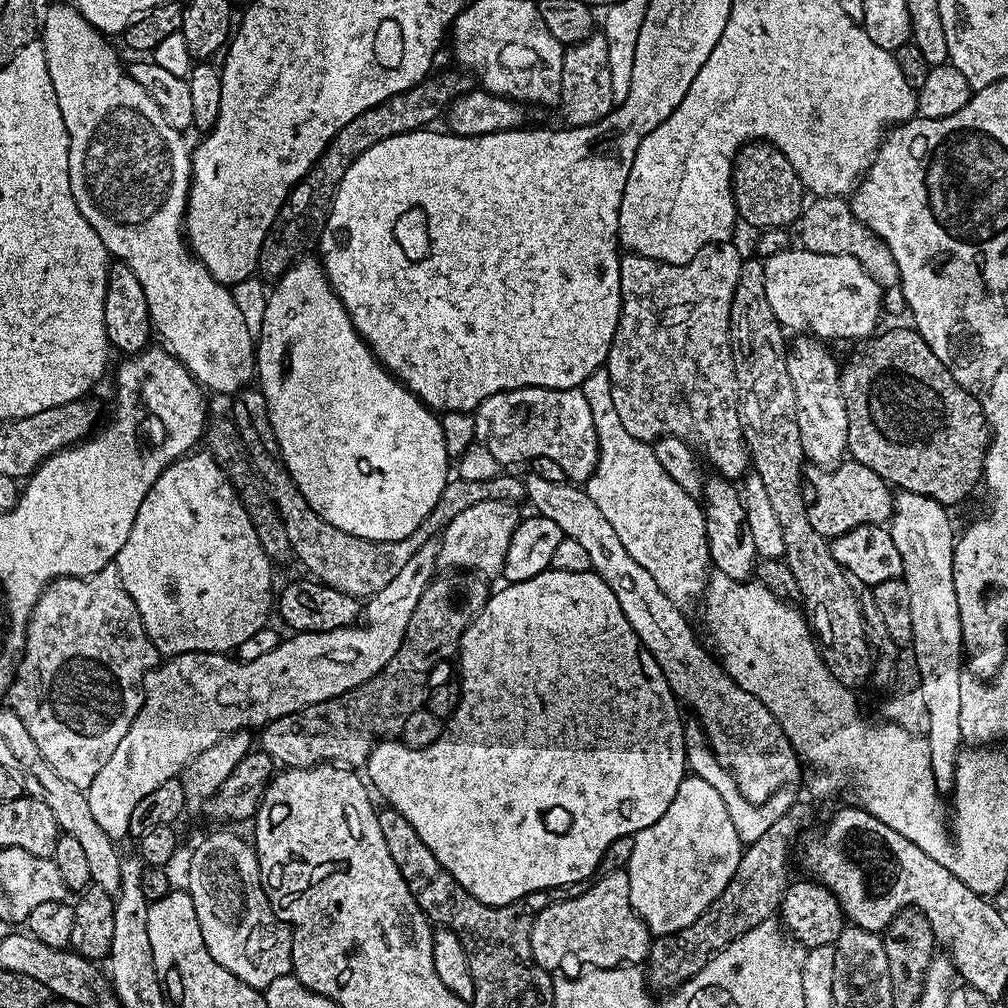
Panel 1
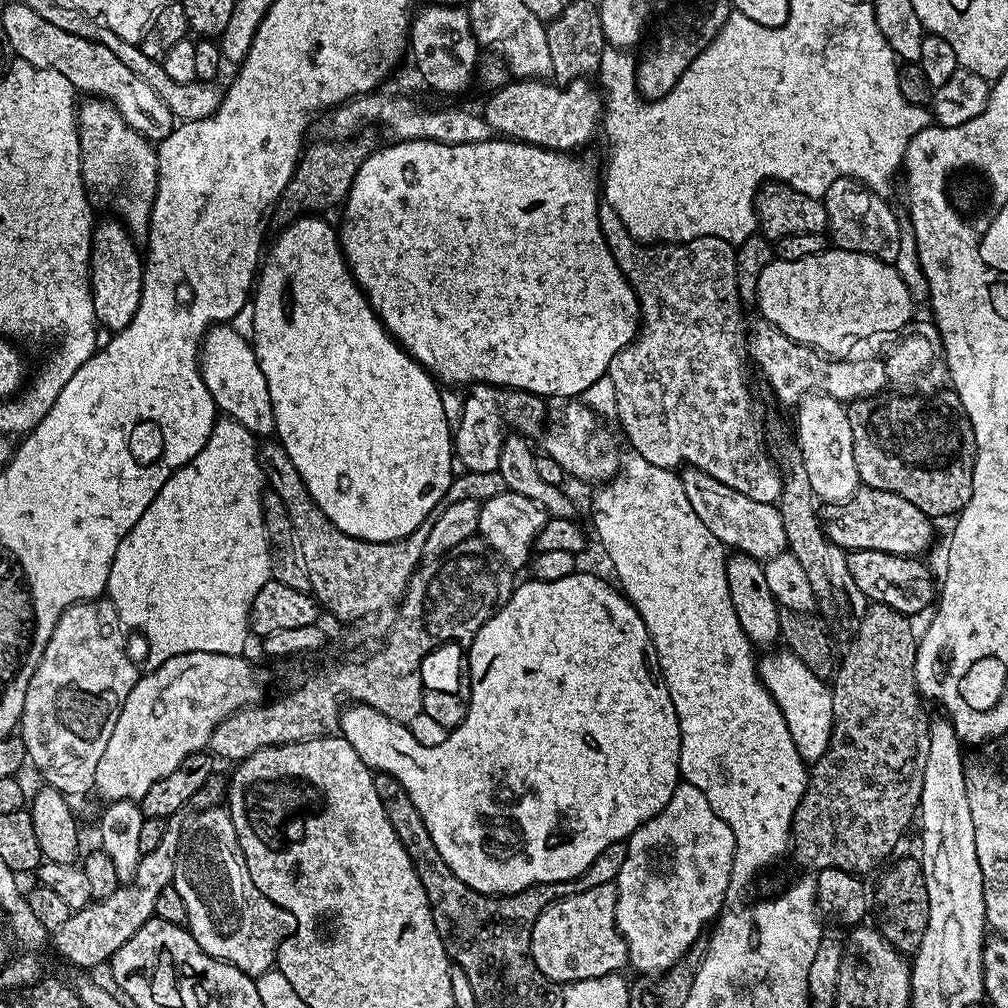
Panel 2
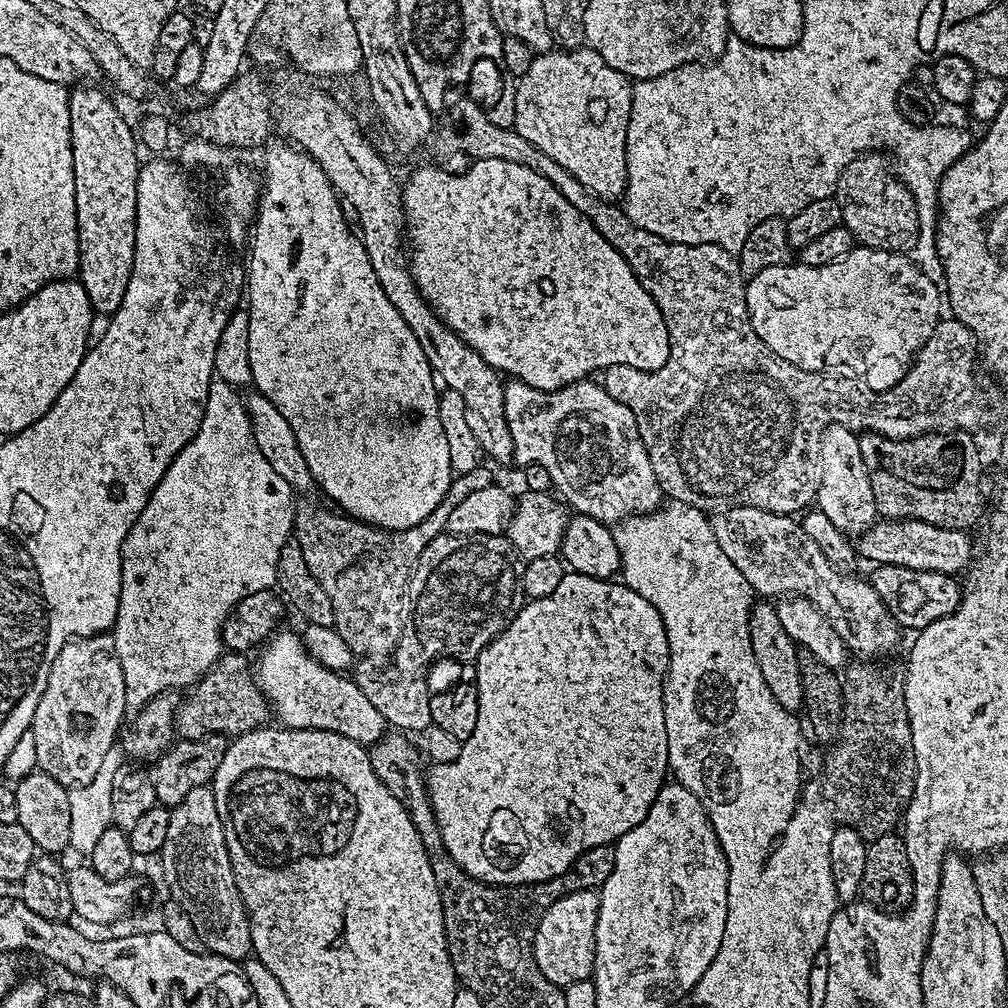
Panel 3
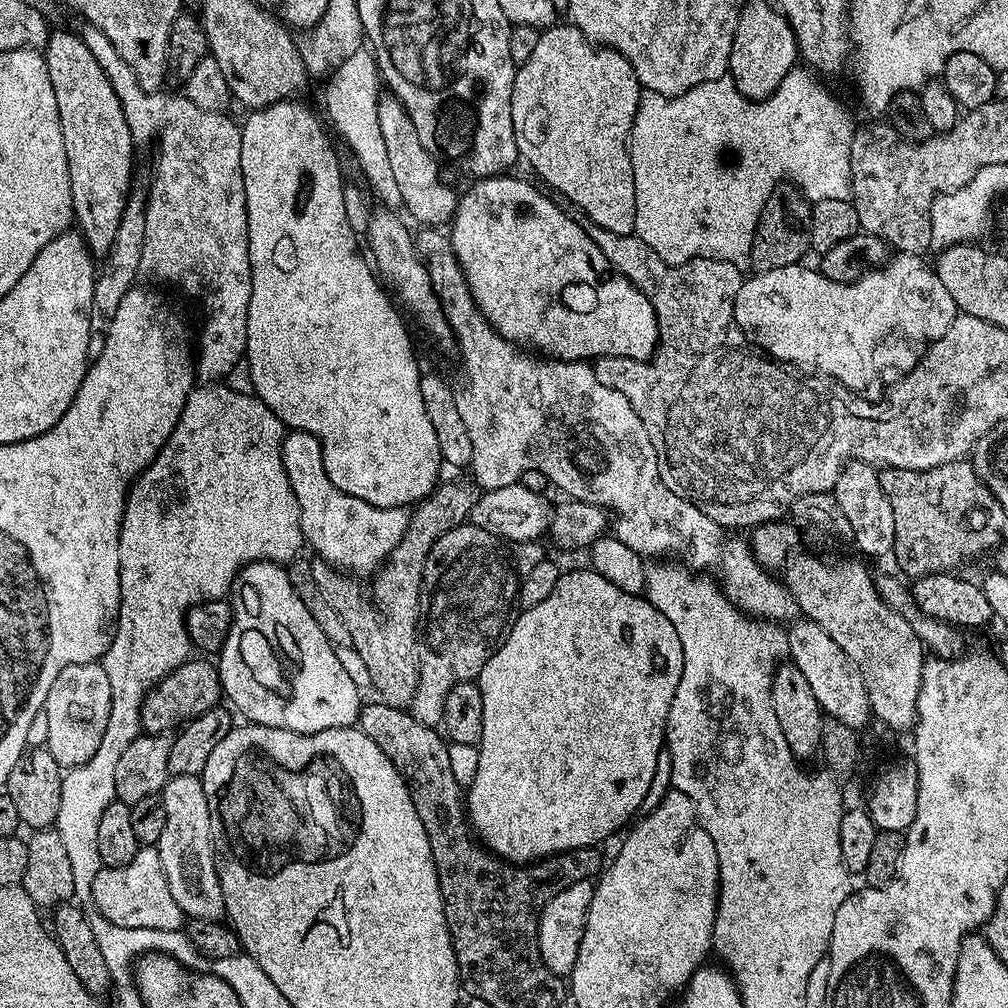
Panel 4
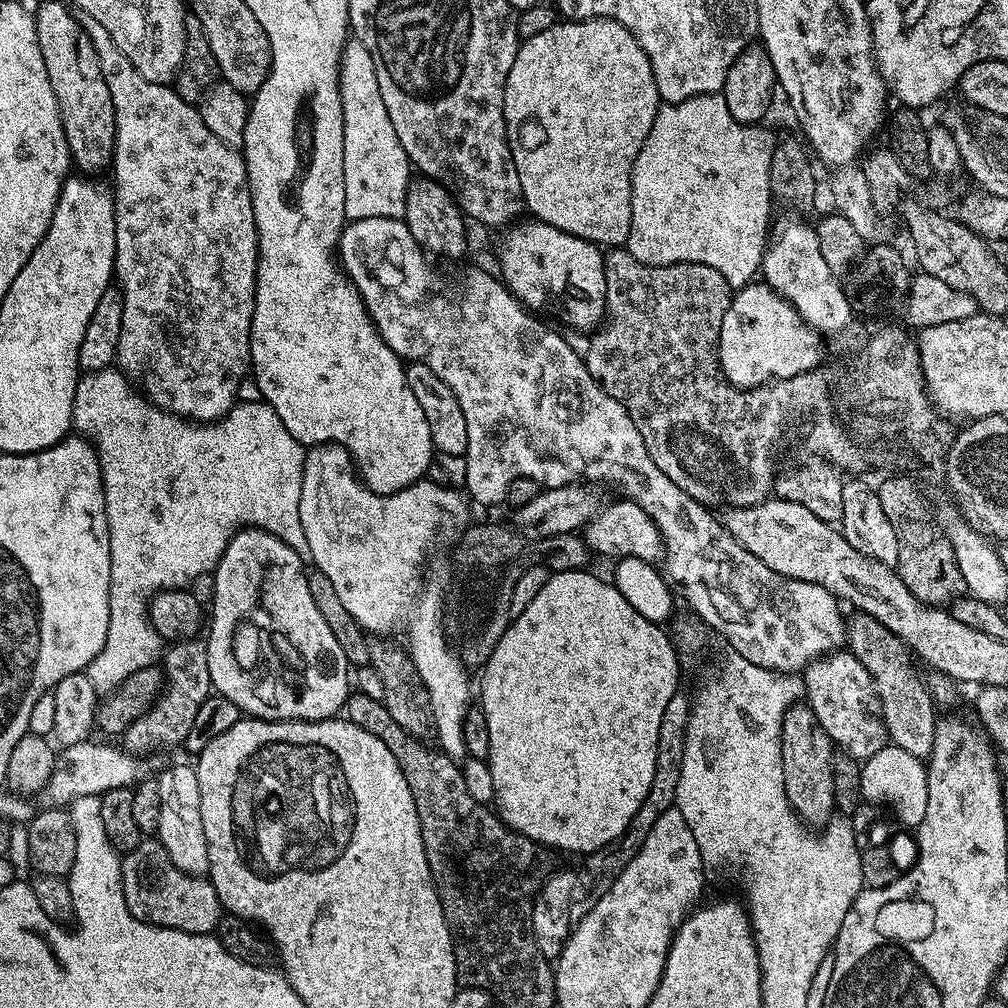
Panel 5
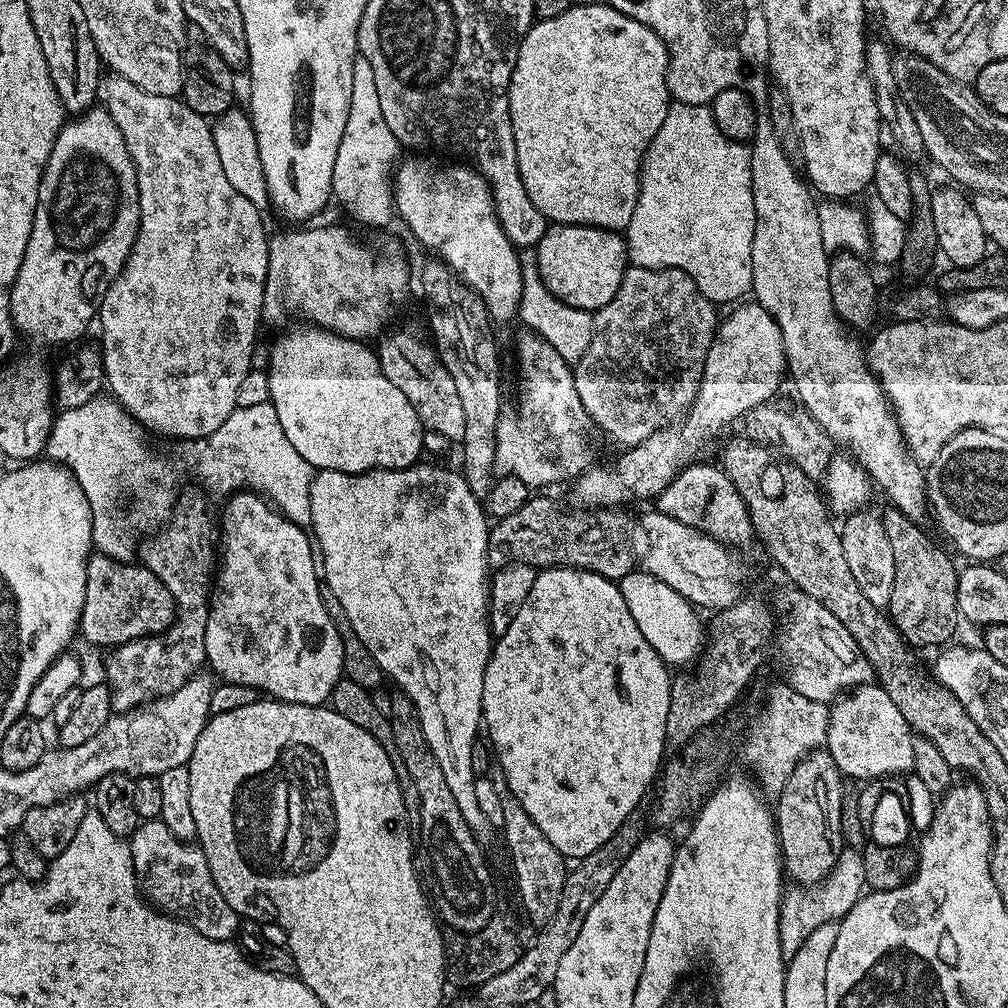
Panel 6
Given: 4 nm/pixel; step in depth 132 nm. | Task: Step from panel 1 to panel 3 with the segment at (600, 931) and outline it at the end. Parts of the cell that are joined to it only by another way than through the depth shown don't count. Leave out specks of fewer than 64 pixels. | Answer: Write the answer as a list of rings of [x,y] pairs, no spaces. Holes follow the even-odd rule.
[[[578,890],[574,894],[566,894],[542,914],[532,949],[538,962],[538,970],[542,970],[542,974],[550,978],[550,982],[567,986],[591,977],[596,961],[599,905],[599,891]]]

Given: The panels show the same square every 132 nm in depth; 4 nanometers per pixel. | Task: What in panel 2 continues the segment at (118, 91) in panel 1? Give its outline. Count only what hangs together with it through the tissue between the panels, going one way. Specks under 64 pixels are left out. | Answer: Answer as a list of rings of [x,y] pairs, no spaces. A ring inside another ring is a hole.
[[[81,99],[76,123],[80,129],[80,177],[85,193],[97,205],[100,203],[102,207],[109,208],[112,211],[109,213],[133,237],[143,237],[148,231],[158,190],[158,162],[153,141],[147,140],[138,130],[128,125],[110,100]],[[231,326],[209,328],[200,346],[200,373],[206,382],[206,390],[210,390],[214,398],[217,409],[227,419],[236,420],[242,426],[246,426],[246,430],[250,430],[257,438],[268,438],[275,433],[276,423],[274,422],[274,406],[270,402],[270,390],[266,386],[266,378],[260,369],[256,350],[249,340],[242,338],[242,334],[235,332]]]

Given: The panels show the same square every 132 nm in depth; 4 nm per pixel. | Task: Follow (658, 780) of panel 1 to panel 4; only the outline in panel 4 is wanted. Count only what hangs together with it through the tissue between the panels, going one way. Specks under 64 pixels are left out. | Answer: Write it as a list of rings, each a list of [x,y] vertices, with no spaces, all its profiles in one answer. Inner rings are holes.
[[[256,560],[253,564],[241,568],[230,589],[230,603],[232,605],[232,625],[228,631],[228,637],[224,640],[218,653],[220,686],[226,700],[229,700],[227,703],[237,713],[240,711],[244,715],[245,721],[271,728],[285,728],[291,732],[307,733],[321,732],[327,728],[351,728],[359,721],[362,693],[358,690],[358,686],[354,686],[353,680],[346,675],[342,662],[338,662],[336,648],[328,641],[326,634],[322,634],[322,626],[318,626],[318,622],[314,622],[314,614],[310,614],[310,610],[306,610],[306,605],[302,603],[302,598],[298,598],[298,594],[294,594],[294,586],[290,586],[290,578],[285,565],[276,564],[273,560]],[[591,570],[565,571],[558,578],[558,586],[554,586],[546,599],[519,614],[520,617],[517,615],[511,621],[499,648],[486,666],[482,666],[478,677],[482,694],[482,738],[478,745],[478,772],[466,788],[466,815],[473,833],[493,856],[510,864],[527,866],[557,852],[599,845],[599,840],[614,835],[641,811],[658,754],[666,744],[664,730],[668,726],[670,702],[674,698],[674,690],[678,690],[678,678],[682,678],[682,642],[678,642],[678,630],[670,626],[670,618],[666,618],[666,614],[659,612],[643,595],[622,590]]]

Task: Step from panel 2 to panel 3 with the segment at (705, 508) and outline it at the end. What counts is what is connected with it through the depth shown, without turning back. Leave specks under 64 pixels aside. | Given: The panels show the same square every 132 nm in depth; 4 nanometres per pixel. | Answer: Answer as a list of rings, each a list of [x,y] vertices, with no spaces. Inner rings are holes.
[[[728,506],[723,510],[716,510],[711,513],[710,519],[712,521],[712,529],[714,530],[714,538],[718,542],[718,546],[722,546],[722,554],[726,554],[726,558],[730,558],[730,562],[734,562],[734,566],[738,566],[738,570],[742,570],[742,578],[746,578],[746,582],[751,586],[753,593],[762,595],[764,598],[784,598],[789,594],[792,596],[805,596],[807,600],[814,606],[818,606],[818,610],[822,610],[822,614],[826,614],[826,618],[830,622],[830,626],[836,632],[838,638],[842,638],[842,642],[847,646],[849,653],[856,658],[884,658],[887,652],[892,652],[896,648],[896,643],[900,640],[902,635],[902,629],[897,624],[895,618],[890,614],[890,610],[886,610],[886,606],[882,602],[882,598],[878,598],[878,594],[874,590],[874,586],[867,579],[859,580],[856,576],[850,575],[847,571],[841,570],[832,565],[827,560],[825,554],[822,554],[822,550],[818,548],[818,545],[803,529],[801,521],[793,518],[791,515],[783,512],[767,512],[761,508],[749,508],[747,506]]]

